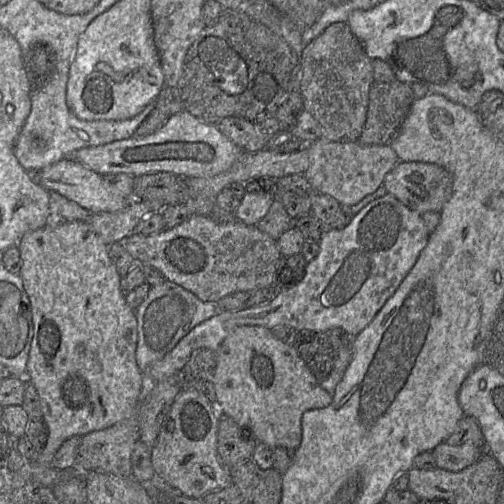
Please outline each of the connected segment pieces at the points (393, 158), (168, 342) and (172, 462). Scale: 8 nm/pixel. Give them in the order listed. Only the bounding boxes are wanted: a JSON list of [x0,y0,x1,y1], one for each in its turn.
[[304,138,400,206],[135,281,219,375],[151,387,232,499]]

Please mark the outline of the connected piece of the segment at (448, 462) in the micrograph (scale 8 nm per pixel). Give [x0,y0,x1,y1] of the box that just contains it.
[432,442,484,472]

